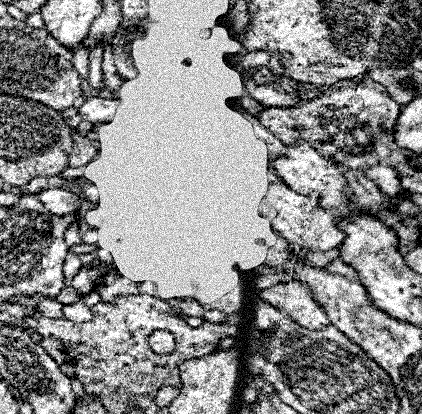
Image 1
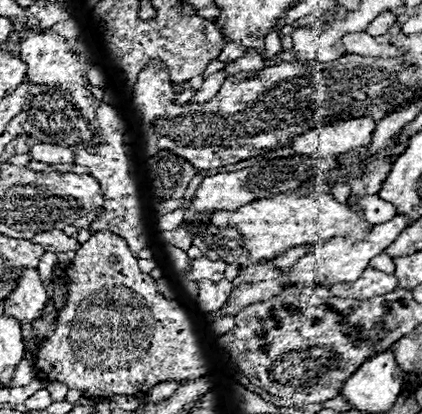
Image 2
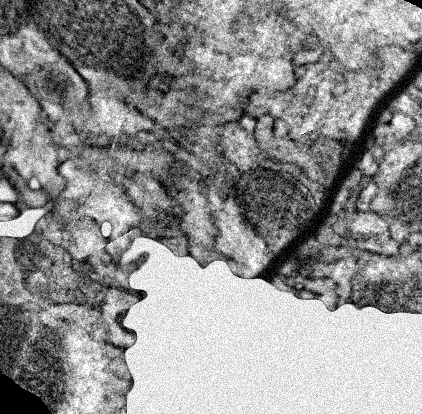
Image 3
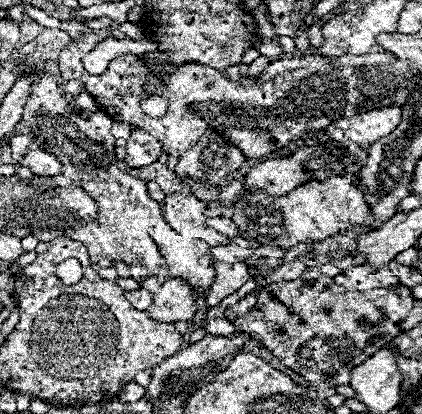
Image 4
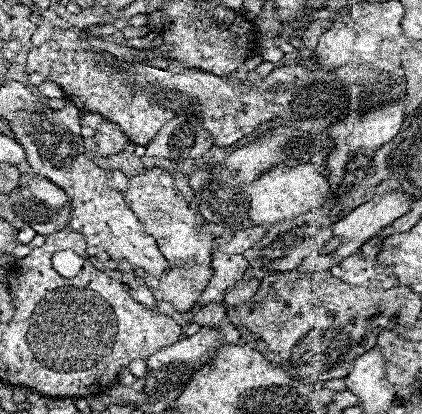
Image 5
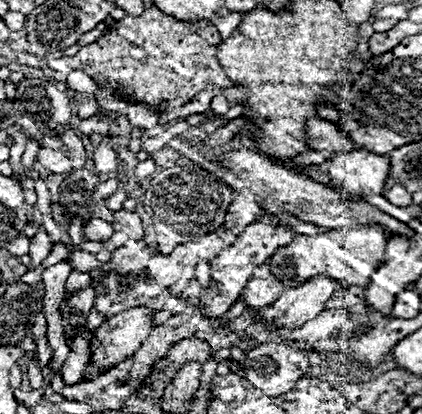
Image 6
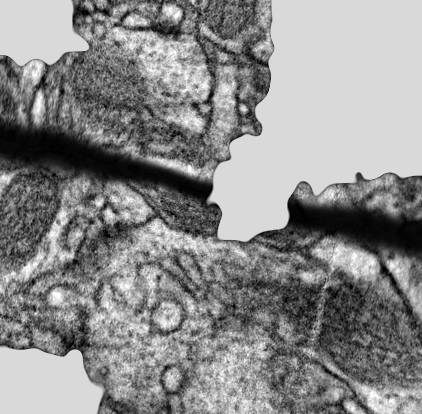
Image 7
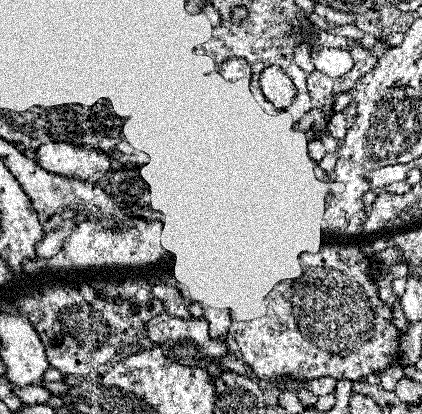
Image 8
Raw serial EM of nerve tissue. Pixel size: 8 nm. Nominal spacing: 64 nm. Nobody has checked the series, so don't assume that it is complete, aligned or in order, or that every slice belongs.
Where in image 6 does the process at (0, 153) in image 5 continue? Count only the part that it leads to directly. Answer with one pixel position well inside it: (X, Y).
(58, 162)

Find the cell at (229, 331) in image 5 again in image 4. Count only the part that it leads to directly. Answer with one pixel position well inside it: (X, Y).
(220, 328)

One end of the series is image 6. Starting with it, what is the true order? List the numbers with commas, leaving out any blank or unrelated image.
6, 3, 1, 7, 8, 2, 4, 5

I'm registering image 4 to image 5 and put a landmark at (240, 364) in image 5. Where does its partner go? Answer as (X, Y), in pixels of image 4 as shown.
(243, 372)

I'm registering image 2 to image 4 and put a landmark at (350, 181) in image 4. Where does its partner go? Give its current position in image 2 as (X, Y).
(320, 186)

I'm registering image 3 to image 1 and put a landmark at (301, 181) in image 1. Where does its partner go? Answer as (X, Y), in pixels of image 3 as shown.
(89, 230)

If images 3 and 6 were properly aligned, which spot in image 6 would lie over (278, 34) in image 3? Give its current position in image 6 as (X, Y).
(255, 15)

